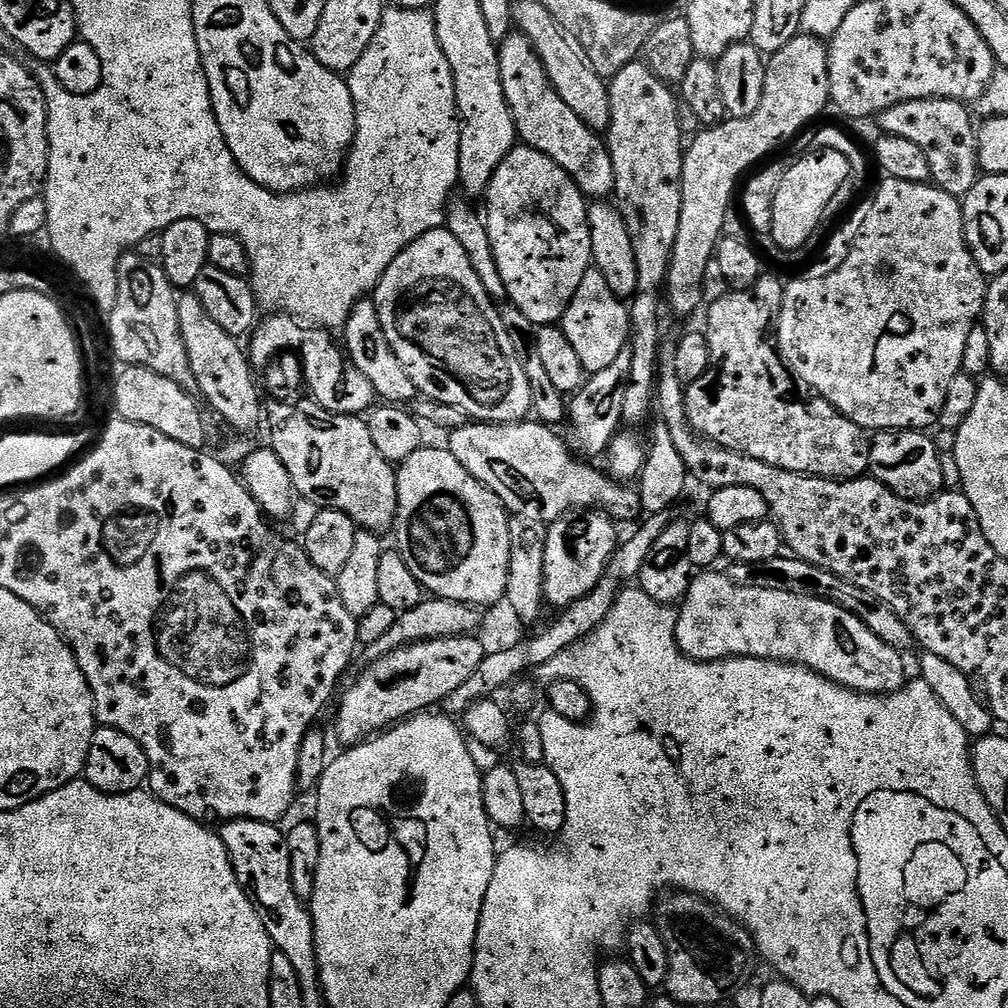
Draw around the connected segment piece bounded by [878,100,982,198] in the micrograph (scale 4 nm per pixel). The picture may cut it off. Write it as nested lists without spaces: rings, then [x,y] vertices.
[[[911,100],[881,112],[879,131],[906,138],[906,142],[914,142],[914,146],[922,146],[930,162],[931,183],[946,194],[963,198],[982,175],[978,128],[972,125],[968,108],[967,103],[959,100]]]

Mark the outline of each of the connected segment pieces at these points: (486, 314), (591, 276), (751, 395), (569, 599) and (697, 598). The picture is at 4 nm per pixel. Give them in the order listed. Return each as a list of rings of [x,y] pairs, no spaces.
[[[447,227],[430,230],[426,234],[419,236],[413,244],[406,246],[406,250],[402,250],[402,254],[398,254],[398,258],[394,258],[394,262],[390,262],[386,274],[382,274],[380,283],[376,286],[374,299],[380,325],[386,334],[386,342],[390,342],[398,362],[402,362],[406,374],[410,374],[416,391],[421,397],[437,400],[446,406],[454,406],[458,410],[462,410],[465,417],[471,418],[476,422],[518,424],[529,419],[530,413],[533,411],[530,385],[524,369],[519,364],[518,354],[514,350],[514,343],[510,342],[508,329],[503,325],[500,317],[500,308],[497,301],[491,300],[486,294],[486,286],[482,286],[478,274],[474,274],[474,266],[470,266],[470,258],[466,258],[466,250],[462,250],[462,245],[458,242],[458,238],[454,238],[454,234],[450,234]]]
[[[593,266],[586,274],[582,274],[582,282],[578,282],[578,290],[564,311],[562,327],[566,338],[570,338],[570,346],[574,346],[578,353],[585,373],[591,374],[609,368],[614,358],[618,358],[618,354],[629,347],[632,317],[629,305],[616,296],[614,290],[610,290],[606,278],[602,278],[600,271]]]
[[[761,275],[753,288],[728,290],[708,308],[706,335],[710,346],[710,366],[702,378],[687,385],[684,393],[684,409],[688,427],[720,448],[740,452],[743,456],[766,462],[787,472],[798,472],[802,476],[821,476],[824,480],[859,480],[870,472],[870,450],[872,440],[869,433],[846,418],[827,400],[812,398],[807,404],[796,400],[792,393],[794,377],[780,358],[776,347],[776,327],[782,314],[784,301],[783,279]]]
[[[599,510],[562,516],[548,524],[544,599],[551,607],[553,604],[556,610],[568,608],[599,586],[599,580],[604,576],[618,547],[615,527],[617,525],[612,517]]]
[[[708,570],[703,574],[697,575],[693,579],[690,590],[686,597],[686,603],[683,605],[682,611],[679,613],[676,622],[676,642],[680,646],[681,652],[689,656],[697,662],[711,662],[713,660],[730,660],[734,656],[753,656],[755,660],[775,660],[786,664],[795,664],[801,668],[807,668],[809,672],[815,672],[818,676],[823,676],[825,680],[831,680],[834,684],[839,684],[841,688],[848,688],[851,692],[863,692],[866,696],[879,696],[881,694],[891,694],[899,692],[901,688],[905,687],[906,679],[904,680],[904,664],[901,653],[892,648],[886,642],[882,642],[873,634],[866,626],[859,626],[851,632],[850,629],[844,628],[845,613],[836,610],[833,616],[816,616],[813,620],[804,620],[804,600],[800,596],[795,596],[792,590],[785,590],[782,588],[753,588],[743,584],[737,584],[732,579],[731,575],[724,574],[719,576],[719,571]]]

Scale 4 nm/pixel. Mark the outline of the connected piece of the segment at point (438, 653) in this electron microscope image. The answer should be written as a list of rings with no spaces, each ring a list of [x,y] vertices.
[[[472,634],[421,642],[381,655],[341,702],[340,721],[336,724],[337,738],[344,746],[362,744],[389,726],[431,709],[428,708],[431,704],[440,704],[443,700],[445,703],[479,670],[484,658],[483,646]]]

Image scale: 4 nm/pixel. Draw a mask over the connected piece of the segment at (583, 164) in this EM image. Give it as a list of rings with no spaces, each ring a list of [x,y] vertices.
[[[510,34],[499,41],[502,90],[516,120],[517,137],[527,147],[546,154],[570,178],[588,198],[608,198],[616,187],[612,155],[608,153],[605,137],[596,132],[554,90],[534,46],[522,34]]]

